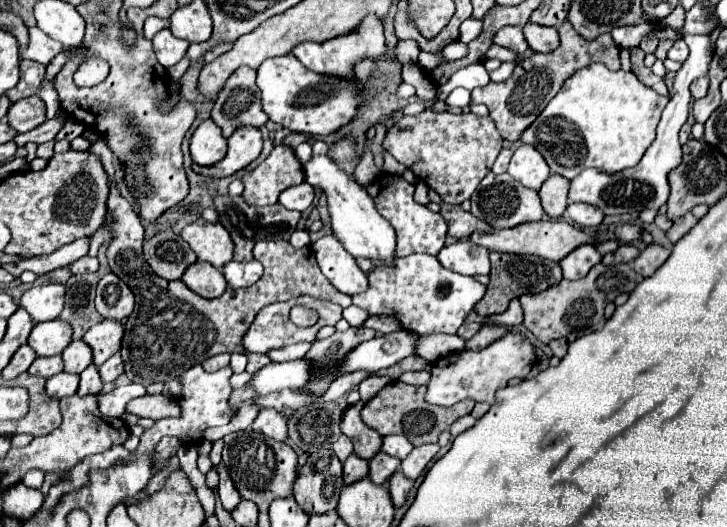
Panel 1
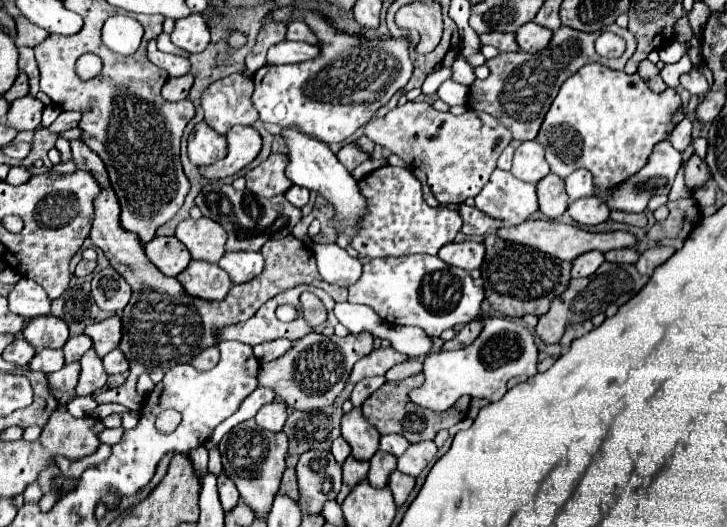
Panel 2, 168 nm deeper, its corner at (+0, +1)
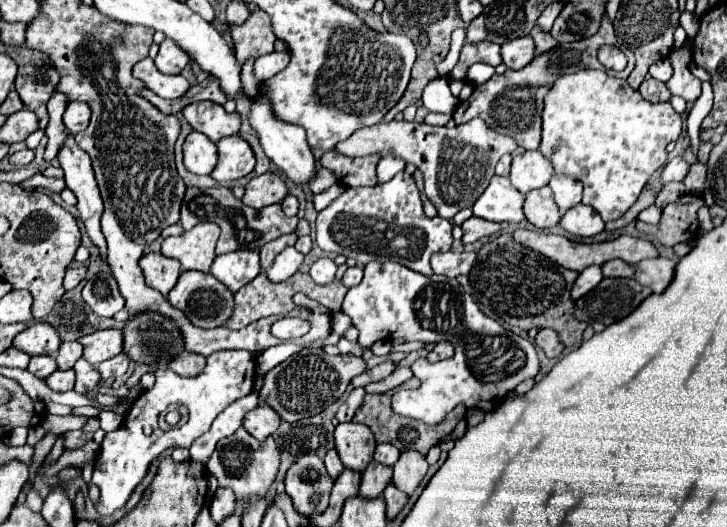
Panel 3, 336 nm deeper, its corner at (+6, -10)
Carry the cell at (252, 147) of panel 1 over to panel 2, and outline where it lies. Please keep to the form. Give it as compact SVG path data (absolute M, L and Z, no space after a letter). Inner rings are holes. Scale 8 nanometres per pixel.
M236 126L228 132L228 156L224 160L200 168L200 174L210 180L234 176L258 156L260 148L262 138L252 126Z

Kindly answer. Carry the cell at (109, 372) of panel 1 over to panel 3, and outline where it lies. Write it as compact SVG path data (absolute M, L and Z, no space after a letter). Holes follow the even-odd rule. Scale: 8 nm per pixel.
M116 355L116 357L112 357L112 359L108 359L108 361L102 361L100 365L98 365L98 371L100 371L100 375L102 375L102 379L108 379L108 377L120 377L120 375L124 375L126 373L126 369L128 369L128 359L126 359L126 355Z

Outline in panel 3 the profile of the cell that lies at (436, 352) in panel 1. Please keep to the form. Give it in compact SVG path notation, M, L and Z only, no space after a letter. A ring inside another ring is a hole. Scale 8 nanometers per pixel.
M338 311L338 313L332 315L332 331L334 331L336 335L344 335L350 327L352 327L352 321L350 321L350 317L348 317L346 313Z

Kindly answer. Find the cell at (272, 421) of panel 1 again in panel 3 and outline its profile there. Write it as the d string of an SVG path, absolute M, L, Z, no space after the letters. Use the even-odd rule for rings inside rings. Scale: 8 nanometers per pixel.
M260 405L254 411L250 411L250 415L246 415L244 419L244 429L254 435L256 439L264 441L266 437L270 437L278 427L280 427L280 415L268 407L268 405Z

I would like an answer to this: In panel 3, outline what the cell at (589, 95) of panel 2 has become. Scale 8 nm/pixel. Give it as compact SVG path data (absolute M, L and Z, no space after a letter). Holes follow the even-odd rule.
M584 69L574 75L562 75L544 99L540 153L554 165L558 175L572 175L584 183L584 205L594 207L604 221L620 219L638 199L650 175L664 167L666 145L676 141L682 131L682 119L666 103L650 103L642 99L624 79L614 79L604 71Z

